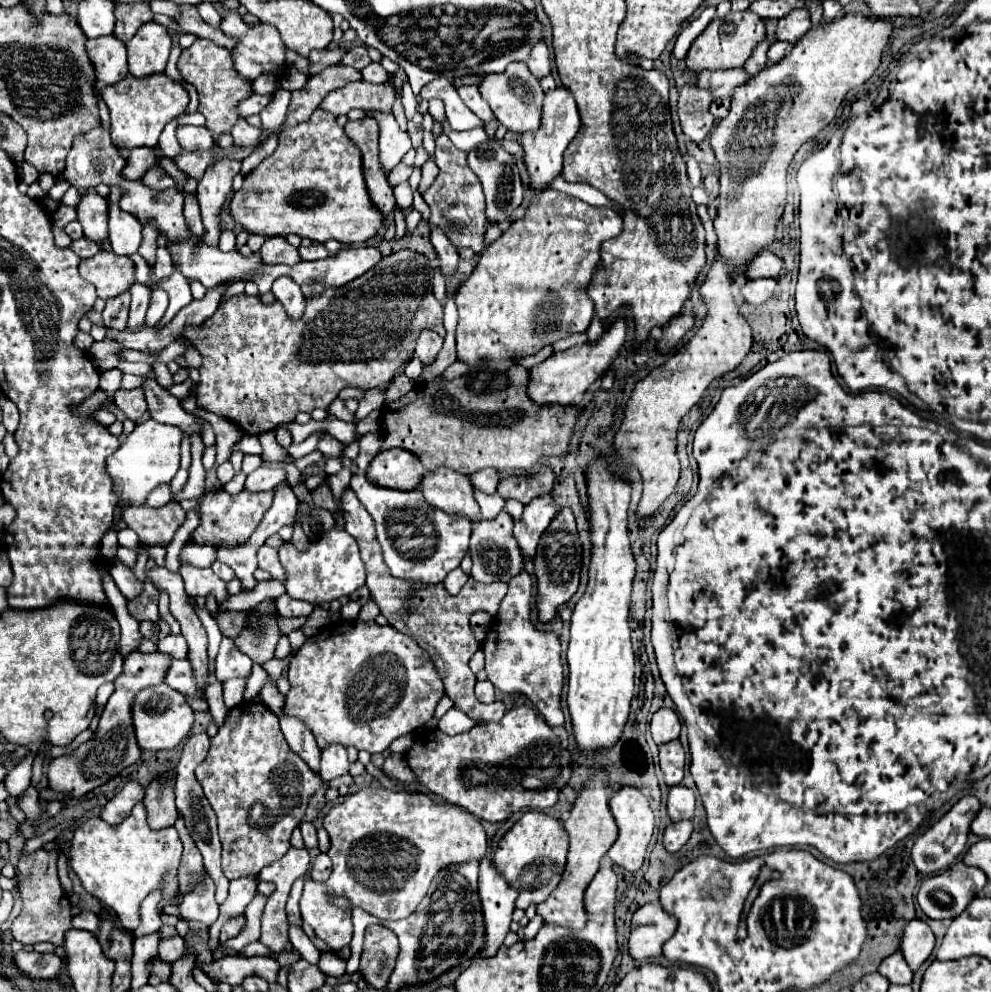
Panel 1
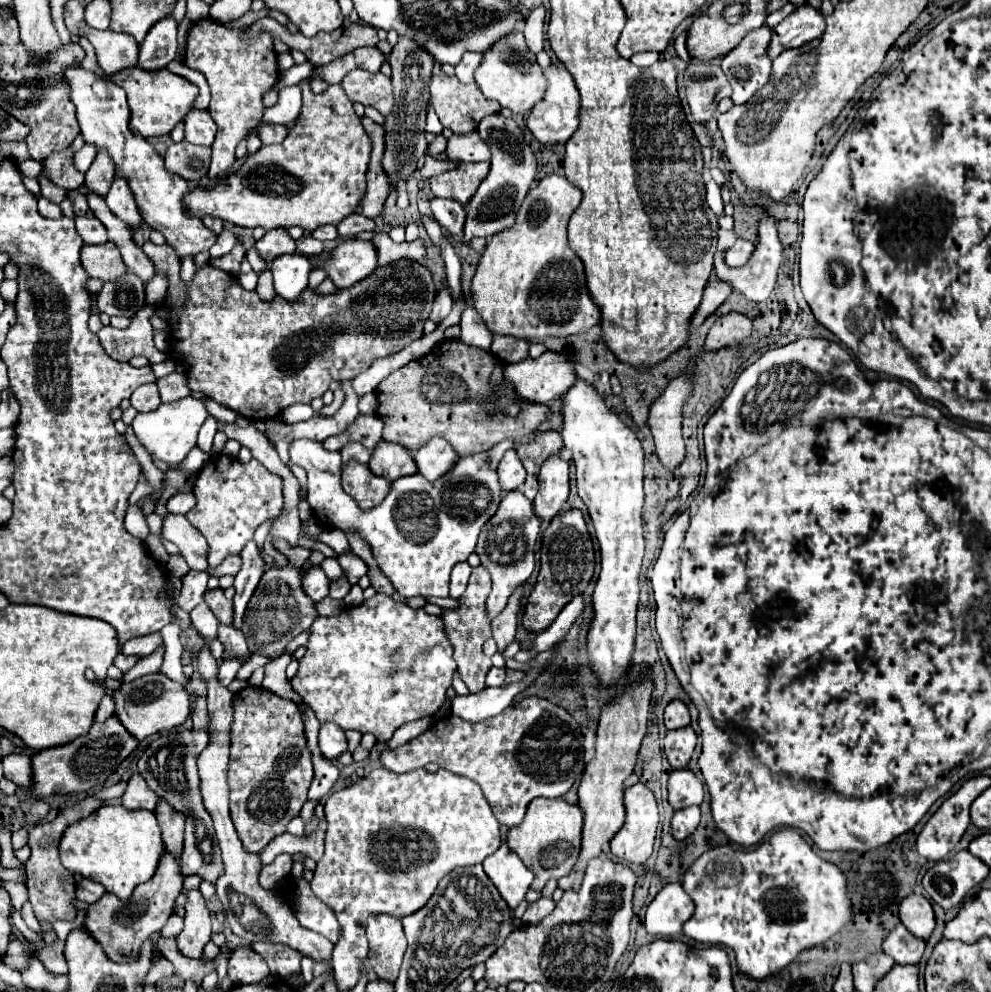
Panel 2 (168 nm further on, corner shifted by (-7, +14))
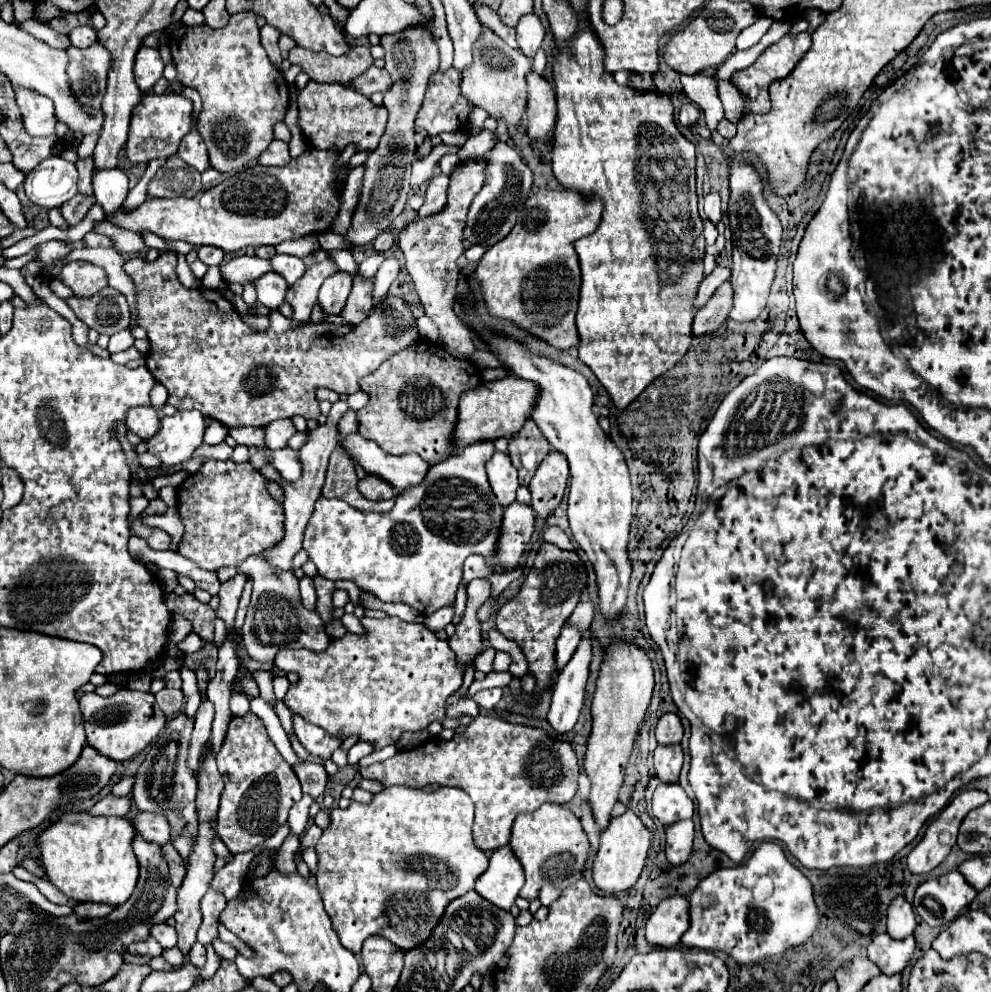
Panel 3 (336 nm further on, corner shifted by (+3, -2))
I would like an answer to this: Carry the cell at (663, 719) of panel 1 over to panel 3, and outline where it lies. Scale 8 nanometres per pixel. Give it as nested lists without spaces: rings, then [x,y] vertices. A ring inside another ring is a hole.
[[[664,714],[656,724],[658,744],[680,744],[682,740],[682,722],[678,714]]]

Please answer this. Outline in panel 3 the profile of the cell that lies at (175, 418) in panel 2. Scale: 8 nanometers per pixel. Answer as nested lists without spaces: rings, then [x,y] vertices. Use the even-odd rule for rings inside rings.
[[[178,410],[174,416],[162,418],[160,432],[148,440],[148,452],[174,466],[190,460],[192,452],[204,442],[206,416],[198,410]]]

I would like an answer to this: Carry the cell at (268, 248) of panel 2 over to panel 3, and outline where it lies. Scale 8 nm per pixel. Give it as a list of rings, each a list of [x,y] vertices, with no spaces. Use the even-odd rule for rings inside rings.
[[[238,256],[220,266],[220,274],[228,284],[248,284],[270,270],[270,262],[258,256]]]

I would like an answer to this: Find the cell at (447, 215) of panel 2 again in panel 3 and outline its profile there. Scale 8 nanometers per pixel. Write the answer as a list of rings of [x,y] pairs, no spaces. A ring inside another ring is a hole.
[[[436,174],[428,180],[426,194],[424,194],[424,204],[418,212],[418,216],[430,216],[432,212],[440,212],[446,204],[446,190],[448,190],[448,176],[446,174]]]

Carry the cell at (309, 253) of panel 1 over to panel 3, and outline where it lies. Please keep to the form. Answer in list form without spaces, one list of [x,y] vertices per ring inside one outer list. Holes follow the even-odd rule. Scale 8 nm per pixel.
[[[276,254],[276,256],[272,256],[270,264],[272,264],[272,272],[280,274],[286,280],[288,286],[292,286],[306,272],[304,262],[300,258],[296,258],[296,256],[288,256],[288,254]]]

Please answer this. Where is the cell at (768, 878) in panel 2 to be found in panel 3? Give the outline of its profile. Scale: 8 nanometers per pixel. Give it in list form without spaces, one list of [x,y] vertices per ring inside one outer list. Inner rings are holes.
[[[762,842],[752,856],[736,868],[720,868],[700,882],[690,894],[690,928],[682,936],[686,948],[700,948],[712,952],[726,952],[740,964],[756,962],[764,956],[784,954],[790,948],[804,944],[818,926],[818,908],[812,896],[810,880],[794,868],[782,848],[772,842]]]

